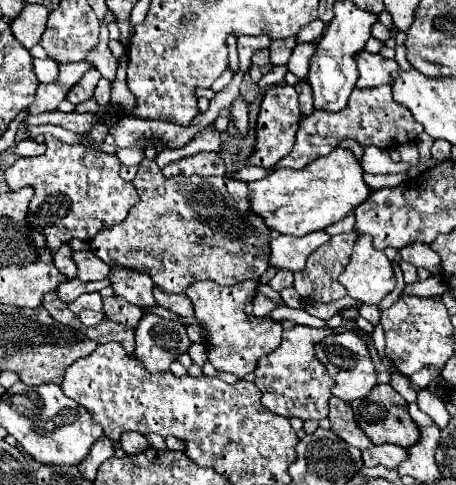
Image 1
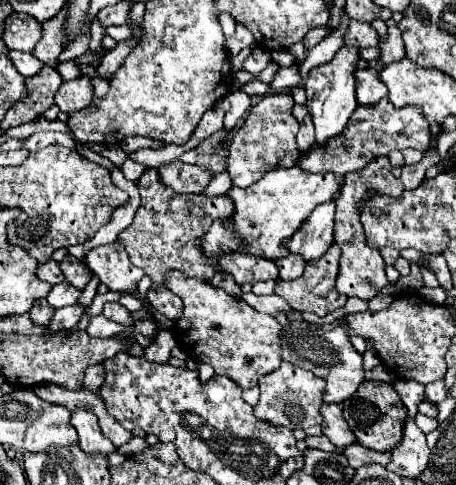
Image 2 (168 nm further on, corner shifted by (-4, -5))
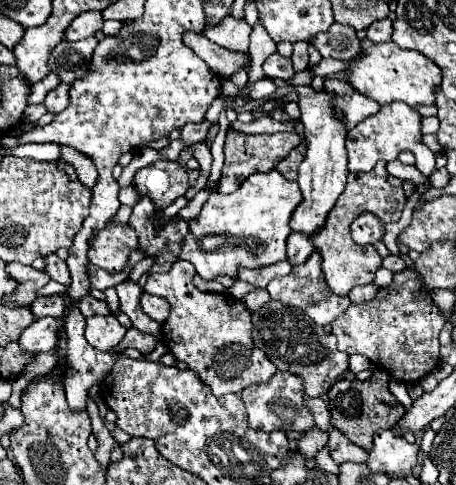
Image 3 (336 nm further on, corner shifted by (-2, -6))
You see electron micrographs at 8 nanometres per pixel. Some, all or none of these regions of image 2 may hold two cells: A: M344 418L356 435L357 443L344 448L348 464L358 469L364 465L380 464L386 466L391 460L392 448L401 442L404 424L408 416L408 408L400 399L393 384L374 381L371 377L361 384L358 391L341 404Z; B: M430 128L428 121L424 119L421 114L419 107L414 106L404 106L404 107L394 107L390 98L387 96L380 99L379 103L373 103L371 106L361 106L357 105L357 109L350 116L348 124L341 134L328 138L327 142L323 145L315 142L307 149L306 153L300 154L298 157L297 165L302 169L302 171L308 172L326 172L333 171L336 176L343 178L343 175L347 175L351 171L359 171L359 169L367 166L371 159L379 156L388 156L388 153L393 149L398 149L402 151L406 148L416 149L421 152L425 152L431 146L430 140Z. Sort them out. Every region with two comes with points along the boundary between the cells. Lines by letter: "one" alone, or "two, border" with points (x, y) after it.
A: two, border (357, 442), (367, 448), (380, 451), (386, 450), (388, 452)
B: one

